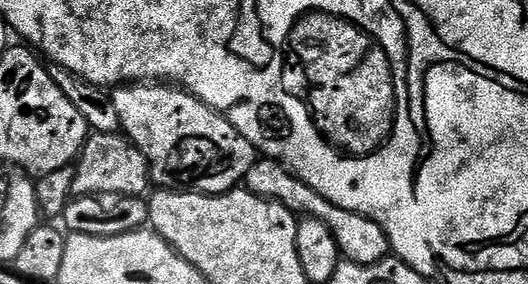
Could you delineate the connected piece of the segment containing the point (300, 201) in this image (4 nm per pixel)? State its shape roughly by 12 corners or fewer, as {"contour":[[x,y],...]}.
{"contour":[[257,158],[243,186],[322,221],[349,263],[389,258],[386,233],[281,163]]}

